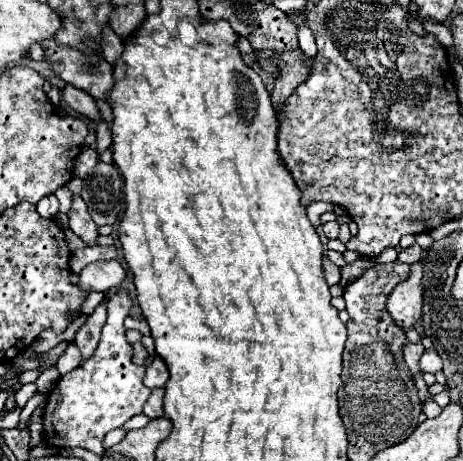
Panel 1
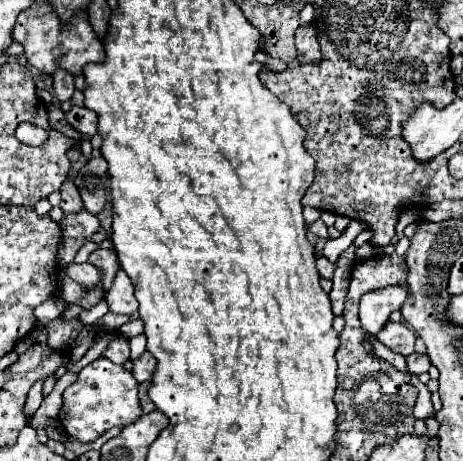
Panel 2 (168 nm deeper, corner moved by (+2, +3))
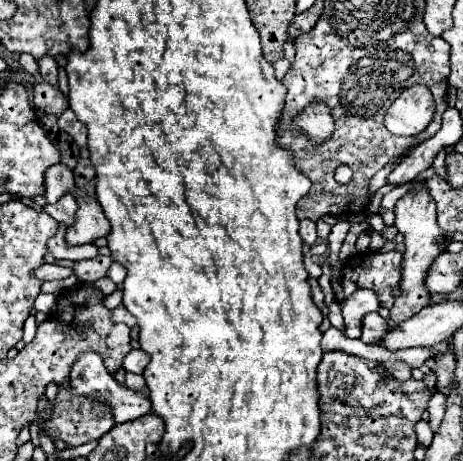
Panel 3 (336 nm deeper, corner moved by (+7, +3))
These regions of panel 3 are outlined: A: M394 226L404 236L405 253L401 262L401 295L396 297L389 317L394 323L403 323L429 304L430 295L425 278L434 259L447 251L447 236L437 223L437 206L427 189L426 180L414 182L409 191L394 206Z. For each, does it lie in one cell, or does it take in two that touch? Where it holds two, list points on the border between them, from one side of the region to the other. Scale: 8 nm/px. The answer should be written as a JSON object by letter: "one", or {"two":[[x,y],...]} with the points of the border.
{"A":"one"}

